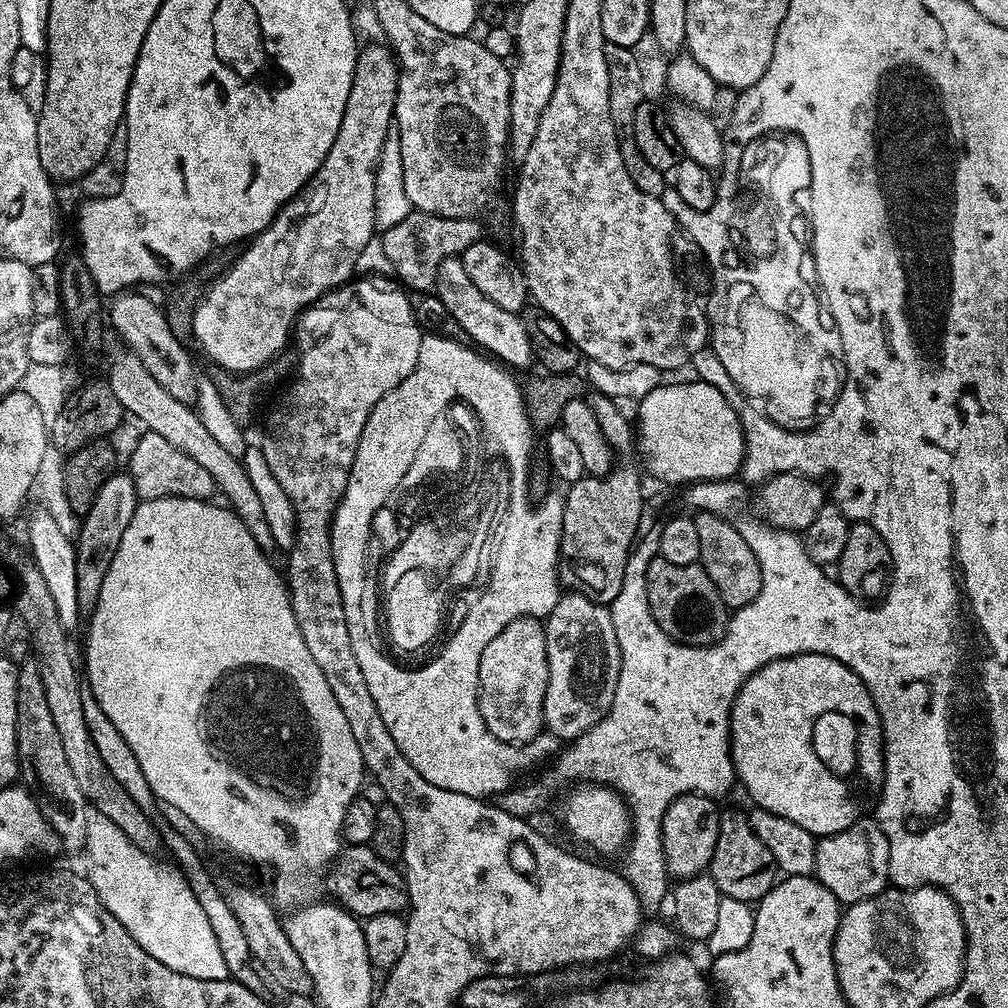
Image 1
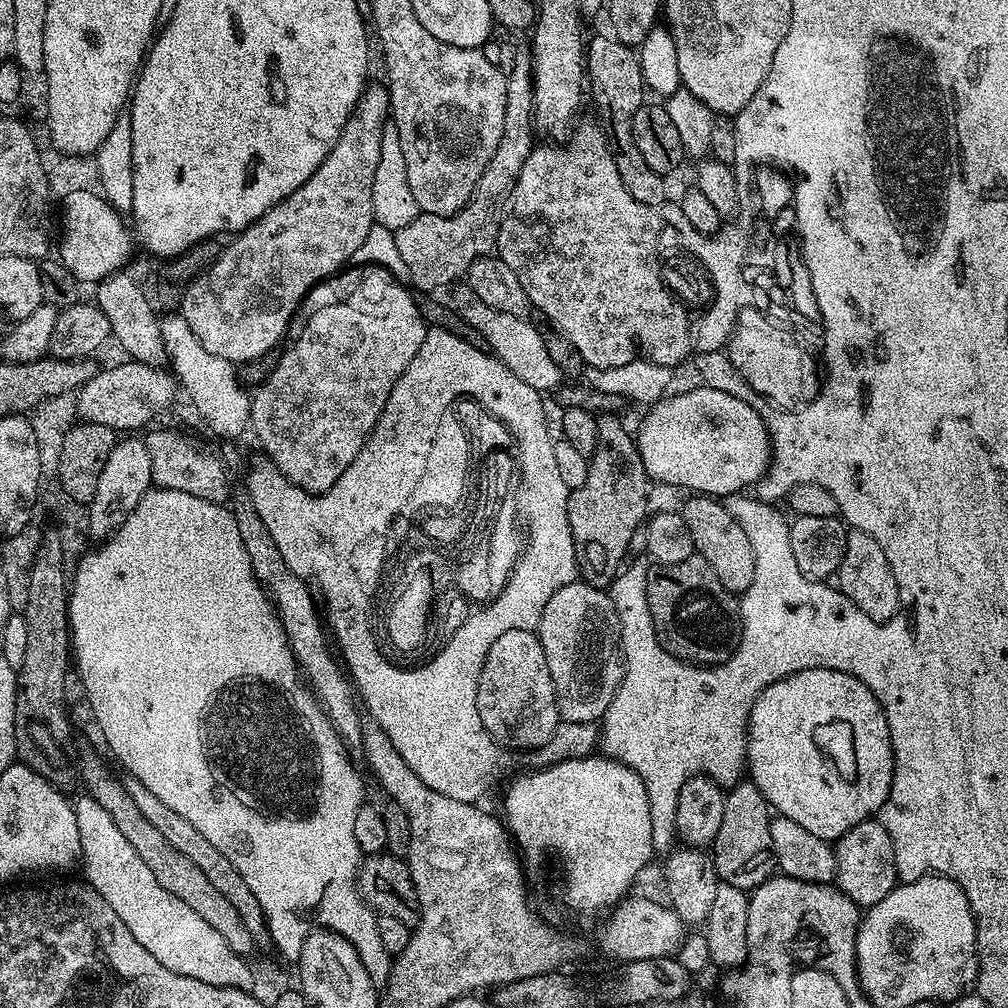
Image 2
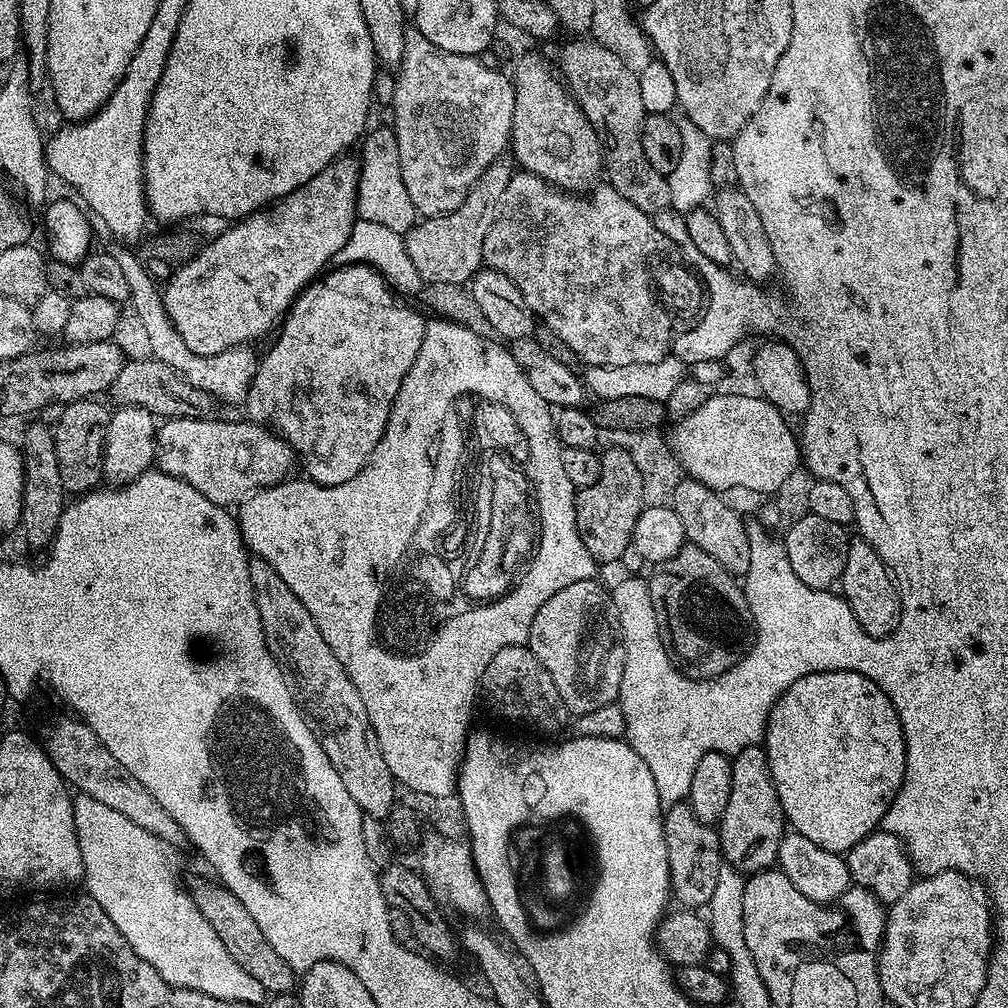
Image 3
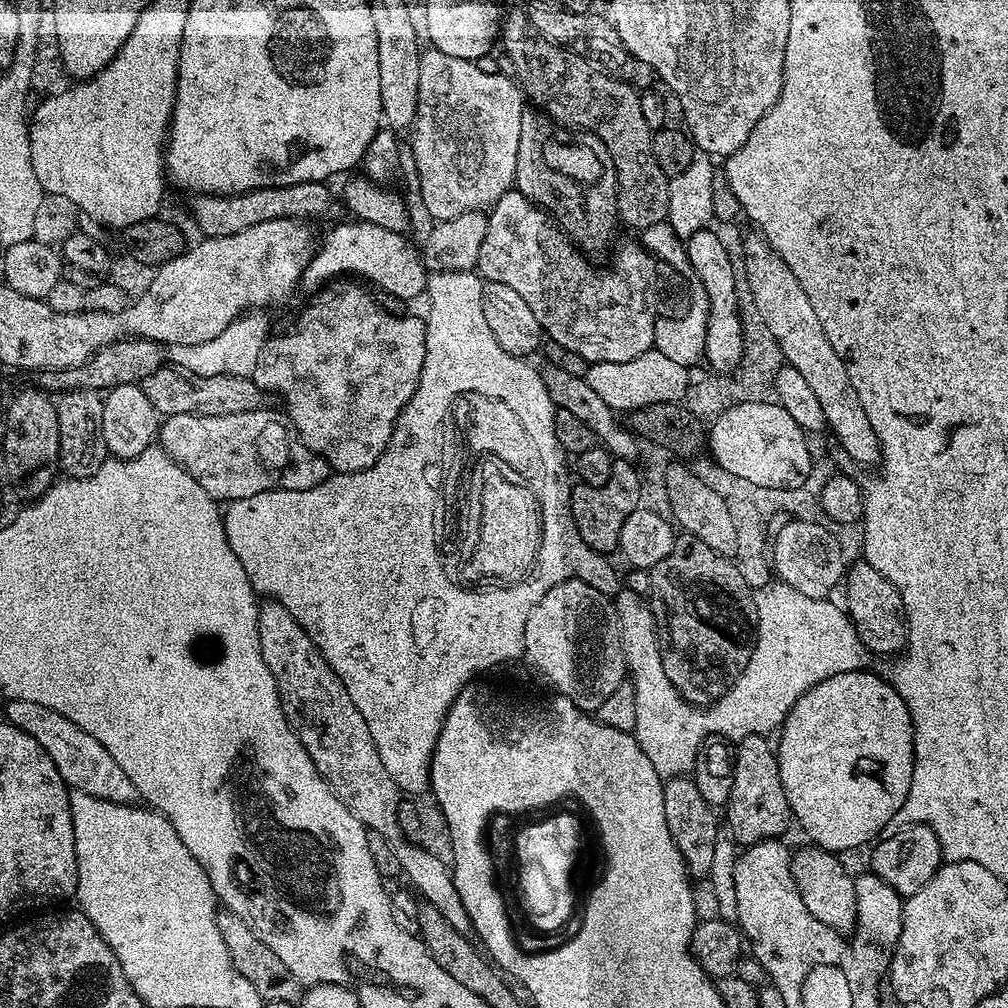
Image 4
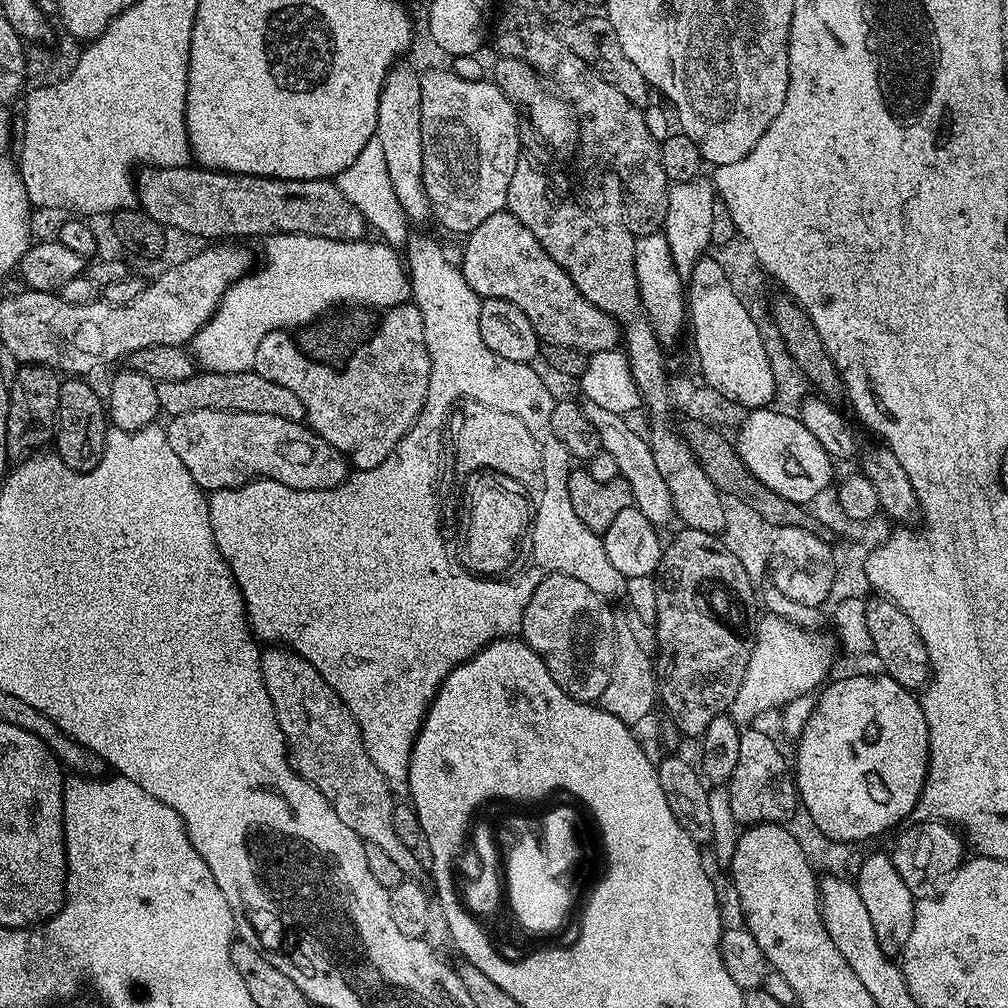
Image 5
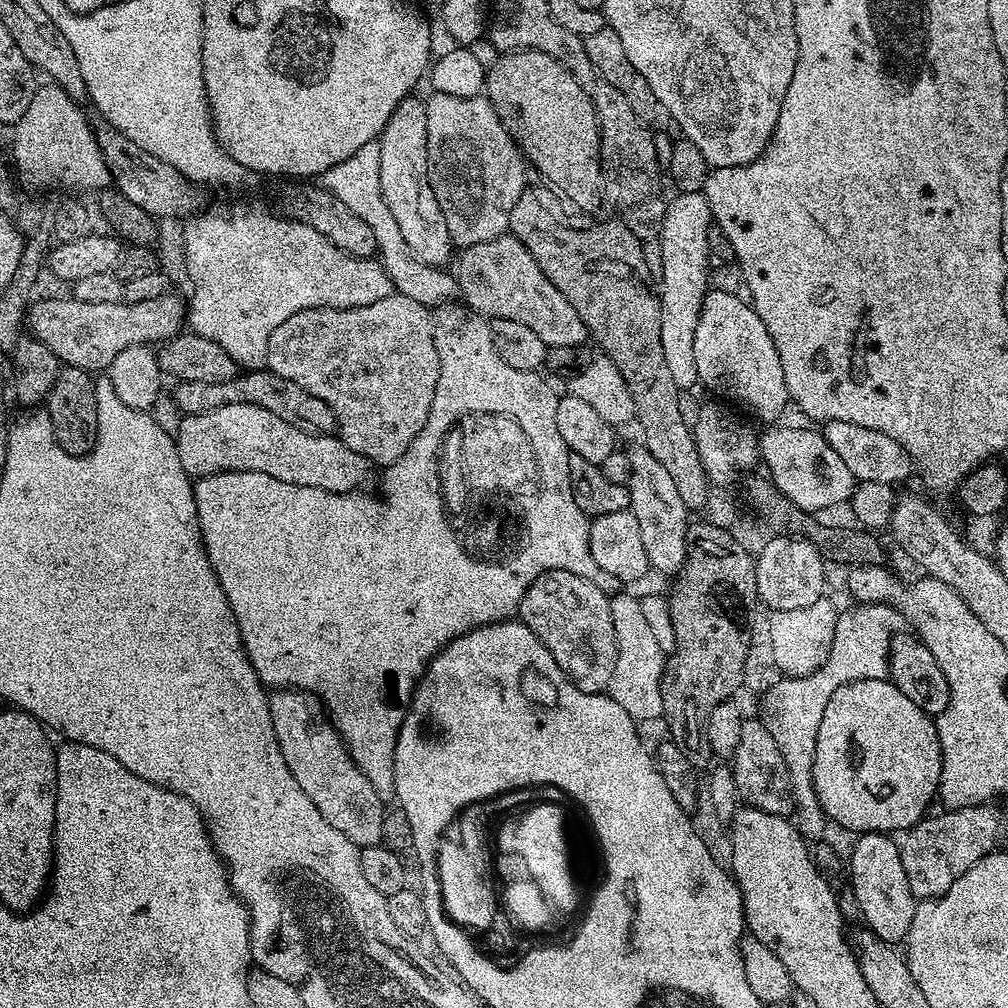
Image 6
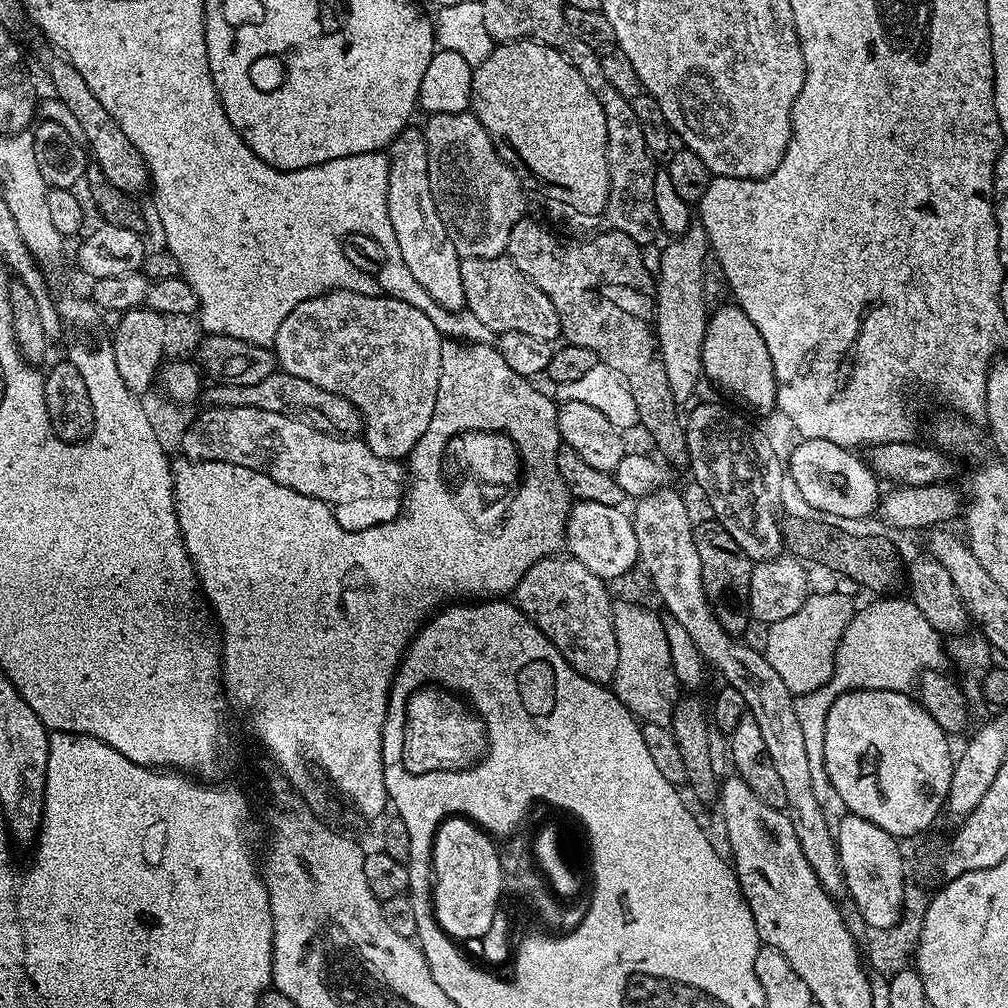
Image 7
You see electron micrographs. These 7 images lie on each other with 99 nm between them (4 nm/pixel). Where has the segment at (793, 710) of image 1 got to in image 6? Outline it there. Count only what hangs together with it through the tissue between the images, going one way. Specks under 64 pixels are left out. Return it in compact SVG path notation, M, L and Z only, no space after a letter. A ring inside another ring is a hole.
M891 679L883 680L855 680L849 684L838 686L834 694L826 702L822 710L822 722L818 722L816 731L816 749L814 750L814 790L822 810L828 818L835 824L841 824L853 834L863 834L865 832L882 832L885 834L900 834L905 830L913 828L920 820L924 819L928 808L937 799L940 790L940 775L942 774L942 750L938 742L938 730L933 717L927 716L898 686L893 684Z

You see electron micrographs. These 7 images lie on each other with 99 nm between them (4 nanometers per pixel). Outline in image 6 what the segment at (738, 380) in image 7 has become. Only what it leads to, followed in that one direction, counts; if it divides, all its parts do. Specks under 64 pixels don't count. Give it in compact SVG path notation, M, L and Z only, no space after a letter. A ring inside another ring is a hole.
M715 288L707 291L701 302L698 328L694 331L698 381L725 396L720 397L725 401L733 400L728 402L749 408L758 419L776 422L790 408L790 397L774 338L770 338L770 330L766 330L759 312L747 299L739 300L732 292Z

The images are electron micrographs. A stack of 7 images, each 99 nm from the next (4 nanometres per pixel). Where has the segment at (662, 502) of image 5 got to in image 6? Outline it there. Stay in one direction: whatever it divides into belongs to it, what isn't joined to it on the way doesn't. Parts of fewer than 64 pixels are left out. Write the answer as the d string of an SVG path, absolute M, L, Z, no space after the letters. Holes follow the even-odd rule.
M643 446L627 449L632 473L628 479L630 502L628 508L638 518L638 527L642 533L642 543L646 549L646 558L653 569L675 574L684 564L686 554L686 534L690 523L690 509L682 502L670 474L662 467L662 462L650 454Z

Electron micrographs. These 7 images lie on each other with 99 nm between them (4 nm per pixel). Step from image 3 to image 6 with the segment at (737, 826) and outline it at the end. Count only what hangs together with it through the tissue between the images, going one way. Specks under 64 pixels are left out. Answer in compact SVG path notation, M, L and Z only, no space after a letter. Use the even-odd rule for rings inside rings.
M745 719L742 735L738 738L738 750L730 757L730 767L734 774L737 797L747 807L766 810L766 814L791 817L796 810L794 794L790 790L790 770L778 750L778 742L770 734L763 719Z

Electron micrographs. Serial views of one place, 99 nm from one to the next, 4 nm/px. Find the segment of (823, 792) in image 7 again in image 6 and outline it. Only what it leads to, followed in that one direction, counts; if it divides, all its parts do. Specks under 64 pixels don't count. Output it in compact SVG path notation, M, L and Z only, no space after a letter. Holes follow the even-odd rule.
M857 603L856 608L848 608L839 613L836 618L836 625L834 626L834 642L830 646L830 654L826 658L826 662L818 670L814 670L809 676L789 676L787 678L780 678L777 684L772 684L768 688L768 693L764 696L764 713L762 713L762 719L764 725L770 730L770 734L774 738L774 742L778 742L778 750L782 750L782 758L786 762L786 770L790 770L790 790L794 794L794 802L796 803L796 810L794 813L794 823L796 829L799 830L800 836L804 840L804 843L808 845L808 852L812 856L812 861L815 862L817 870L824 875L824 879L829 882L837 882L836 880L845 879L846 873L849 871L848 859L852 857L852 846L854 843L853 833L848 829L841 826L841 824L835 824L828 818L828 815L822 810L822 806L818 802L816 797L816 791L814 790L814 750L816 749L816 731L818 730L818 722L822 722L822 710L826 706L826 702L830 698L830 694L834 694L834 690L838 690L838 686L843 684L849 684L855 680L883 680L888 676L888 651L892 645L892 641L897 634L903 633L906 628L906 621L891 604L861 604Z

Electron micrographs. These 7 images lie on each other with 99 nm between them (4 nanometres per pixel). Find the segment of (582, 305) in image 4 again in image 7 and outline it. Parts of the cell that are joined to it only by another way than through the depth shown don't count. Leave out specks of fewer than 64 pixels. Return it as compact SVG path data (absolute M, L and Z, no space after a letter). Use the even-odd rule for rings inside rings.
M507 255L494 258L461 259L462 290L466 308L475 317L488 326L494 333L519 330L522 334L531 334L533 338L555 341L560 336L558 310L554 310L554 302L528 280L518 266L508 259Z

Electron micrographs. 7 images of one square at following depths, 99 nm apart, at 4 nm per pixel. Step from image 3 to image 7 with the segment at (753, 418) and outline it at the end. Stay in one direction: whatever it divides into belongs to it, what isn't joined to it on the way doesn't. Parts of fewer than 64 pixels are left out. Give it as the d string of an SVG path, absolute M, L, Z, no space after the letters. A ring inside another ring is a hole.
M801 439L797 443L793 453L786 463L786 472L793 476L795 483L799 487L799 495L804 500L805 505L809 509L812 508L813 513L825 512L823 514L828 518L835 518L840 522L848 522L844 520L860 520L863 516L868 516L877 511L882 495L881 481L878 479L877 473L867 468L862 461L856 457L857 453L850 448L843 448L835 442L826 442L825 440L806 440Z

